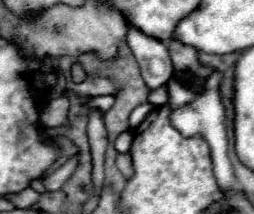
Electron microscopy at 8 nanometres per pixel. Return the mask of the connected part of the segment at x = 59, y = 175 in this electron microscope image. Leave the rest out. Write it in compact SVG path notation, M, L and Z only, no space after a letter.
M78 155L71 157L66 164L62 164L58 170L54 170L52 174L50 174L50 178L44 178L42 182L44 182L44 186L46 186L46 190L60 190L68 180L70 180L70 176L73 175L75 169L78 165Z

